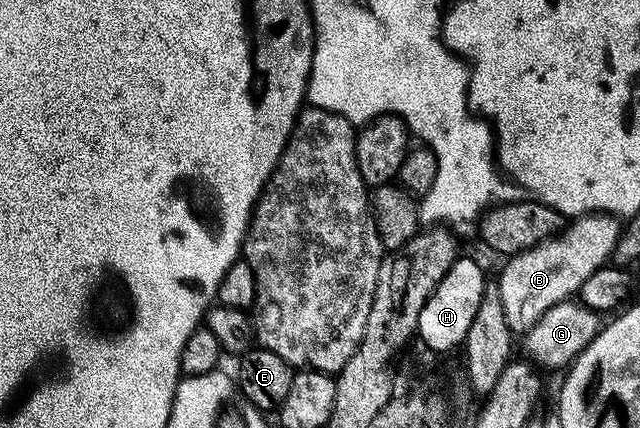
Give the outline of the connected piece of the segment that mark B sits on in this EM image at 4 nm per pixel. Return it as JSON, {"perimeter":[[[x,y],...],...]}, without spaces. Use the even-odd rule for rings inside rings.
{"perimeter":[[[582,215],[571,220],[559,235],[511,256],[505,262],[496,286],[513,334],[522,335],[551,305],[575,296],[584,281],[607,264],[621,234],[621,222],[613,215]]]}

